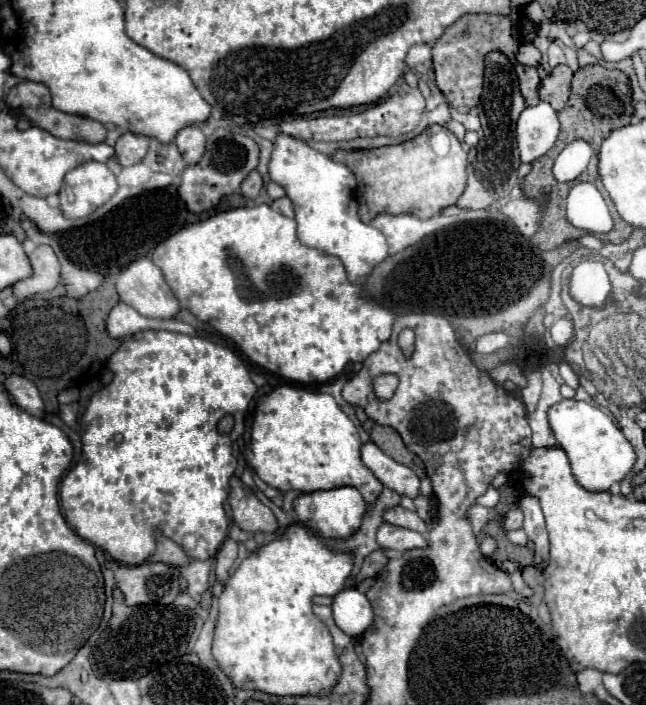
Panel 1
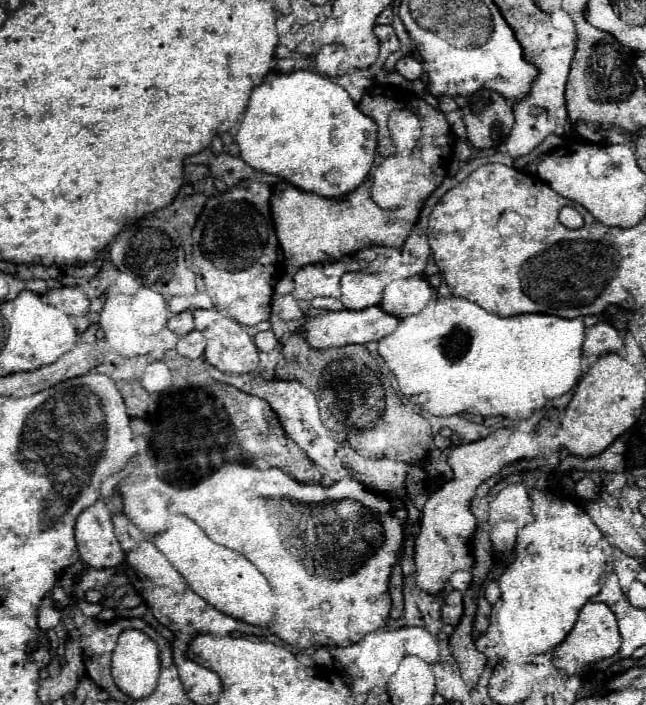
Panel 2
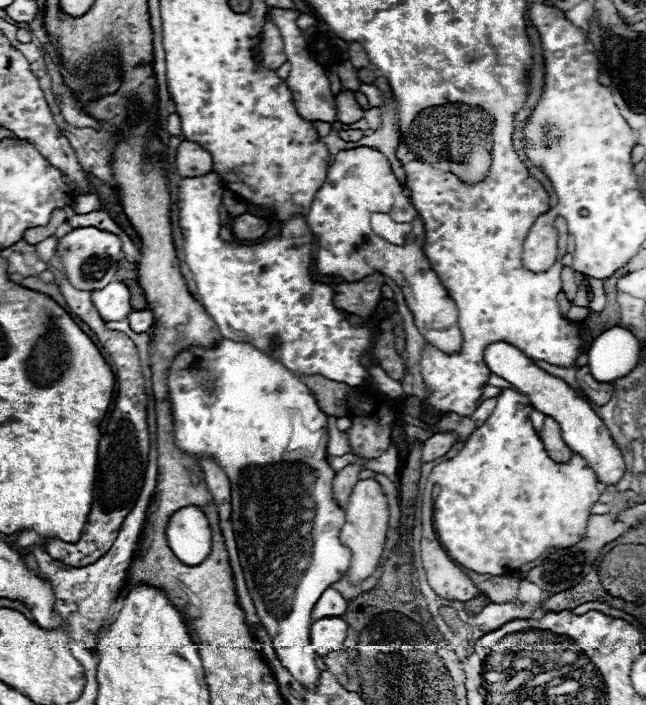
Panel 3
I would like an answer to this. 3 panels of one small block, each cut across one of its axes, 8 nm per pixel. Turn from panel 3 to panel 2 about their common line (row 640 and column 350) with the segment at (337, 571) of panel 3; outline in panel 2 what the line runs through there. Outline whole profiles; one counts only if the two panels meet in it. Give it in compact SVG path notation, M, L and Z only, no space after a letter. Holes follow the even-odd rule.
M346 272L340 282L342 282L340 302L344 304L344 308L358 310L382 302L384 282L378 274Z

